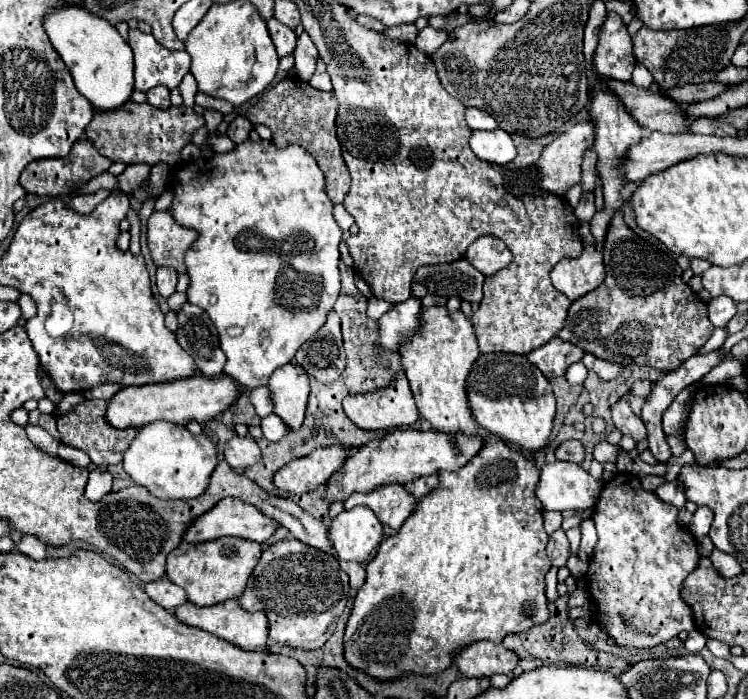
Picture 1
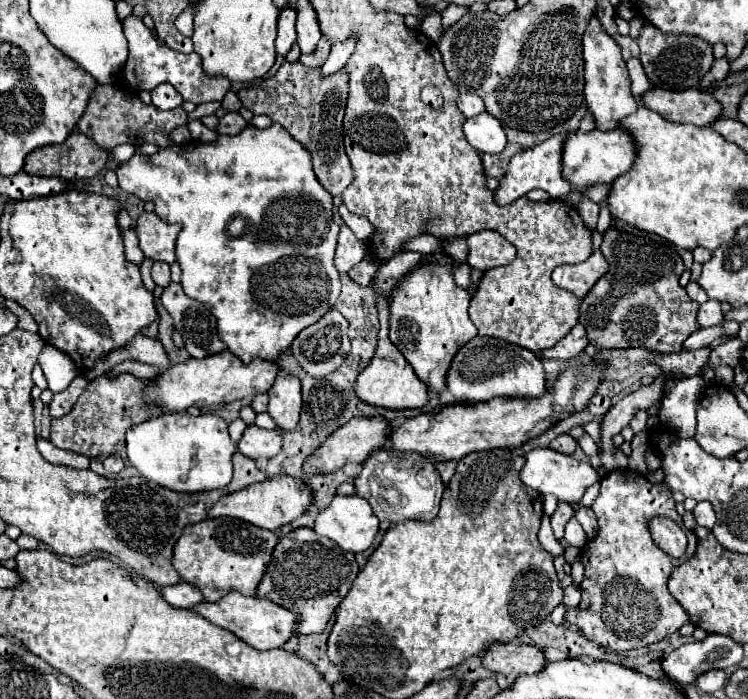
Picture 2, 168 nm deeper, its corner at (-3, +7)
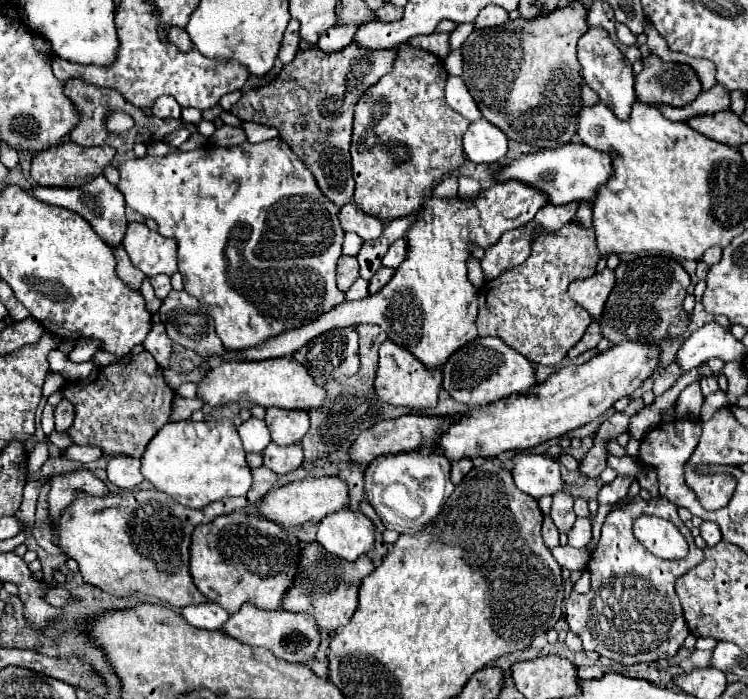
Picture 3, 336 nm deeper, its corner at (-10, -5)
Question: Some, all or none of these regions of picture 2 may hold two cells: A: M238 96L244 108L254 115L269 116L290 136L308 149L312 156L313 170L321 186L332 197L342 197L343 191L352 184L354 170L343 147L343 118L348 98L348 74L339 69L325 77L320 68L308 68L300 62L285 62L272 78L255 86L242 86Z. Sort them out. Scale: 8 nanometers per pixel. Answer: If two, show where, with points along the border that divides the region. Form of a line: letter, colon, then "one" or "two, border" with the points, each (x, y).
A: one

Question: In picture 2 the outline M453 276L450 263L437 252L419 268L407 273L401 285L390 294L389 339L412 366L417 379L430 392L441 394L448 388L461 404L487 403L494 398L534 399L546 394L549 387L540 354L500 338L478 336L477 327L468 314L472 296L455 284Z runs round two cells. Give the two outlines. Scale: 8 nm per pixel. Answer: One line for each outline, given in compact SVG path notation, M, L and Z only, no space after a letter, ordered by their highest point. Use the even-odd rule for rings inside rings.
M437 252L419 268L407 273L401 285L390 294L389 339L412 366L417 379L428 391L437 394L447 389L448 369L456 352L478 335L468 314L472 296L455 284L453 276L450 263Z
M478 335L456 352L446 384L461 404L487 403L494 398L540 398L549 389L540 354L500 338Z

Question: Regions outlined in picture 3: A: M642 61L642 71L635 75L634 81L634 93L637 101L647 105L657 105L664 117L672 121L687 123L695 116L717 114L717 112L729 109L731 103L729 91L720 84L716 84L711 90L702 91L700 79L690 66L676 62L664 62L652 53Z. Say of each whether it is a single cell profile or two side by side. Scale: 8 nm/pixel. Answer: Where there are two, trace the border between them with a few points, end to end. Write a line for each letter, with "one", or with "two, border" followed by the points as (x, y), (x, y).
A: two, border (703, 91), (680, 107), (657, 105)

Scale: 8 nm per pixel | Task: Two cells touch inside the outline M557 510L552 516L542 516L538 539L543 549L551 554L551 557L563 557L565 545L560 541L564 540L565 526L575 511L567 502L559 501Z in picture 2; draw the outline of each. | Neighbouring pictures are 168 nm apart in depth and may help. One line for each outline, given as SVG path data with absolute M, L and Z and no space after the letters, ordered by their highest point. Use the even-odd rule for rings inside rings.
M559 501L557 510L550 516L550 523L556 540L564 540L565 526L571 517L574 517L575 511L567 502Z
M542 516L538 539L543 549L551 554L551 557L563 557L565 545L561 545L560 541L556 540L550 523L550 516Z

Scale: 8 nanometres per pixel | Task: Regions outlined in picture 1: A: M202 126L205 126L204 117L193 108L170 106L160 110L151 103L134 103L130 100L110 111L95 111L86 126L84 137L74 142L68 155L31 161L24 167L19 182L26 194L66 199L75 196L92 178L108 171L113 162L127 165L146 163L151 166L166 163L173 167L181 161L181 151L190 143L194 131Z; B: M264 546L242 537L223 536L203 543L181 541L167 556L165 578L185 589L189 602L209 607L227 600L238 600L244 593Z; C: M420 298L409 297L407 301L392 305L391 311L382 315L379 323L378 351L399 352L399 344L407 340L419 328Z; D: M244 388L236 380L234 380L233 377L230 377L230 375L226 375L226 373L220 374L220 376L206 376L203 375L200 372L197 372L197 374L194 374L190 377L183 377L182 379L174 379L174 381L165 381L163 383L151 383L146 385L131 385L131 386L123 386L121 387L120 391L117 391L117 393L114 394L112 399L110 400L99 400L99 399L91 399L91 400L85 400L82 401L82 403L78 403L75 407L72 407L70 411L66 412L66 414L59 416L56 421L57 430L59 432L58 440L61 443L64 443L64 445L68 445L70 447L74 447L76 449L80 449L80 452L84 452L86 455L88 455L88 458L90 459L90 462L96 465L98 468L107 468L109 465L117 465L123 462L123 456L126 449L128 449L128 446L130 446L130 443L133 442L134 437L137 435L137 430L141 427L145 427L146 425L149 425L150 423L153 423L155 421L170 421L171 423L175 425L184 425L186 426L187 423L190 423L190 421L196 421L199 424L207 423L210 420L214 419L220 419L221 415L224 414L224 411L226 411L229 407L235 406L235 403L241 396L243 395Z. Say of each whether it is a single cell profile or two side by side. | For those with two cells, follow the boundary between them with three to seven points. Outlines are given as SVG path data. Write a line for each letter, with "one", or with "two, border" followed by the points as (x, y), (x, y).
A: two, border (83, 137), (97, 150), (112, 162)
B: one
C: one
D: two, border (109, 400), (105, 410), (106, 419), (117, 428), (133, 426), (137, 429)

